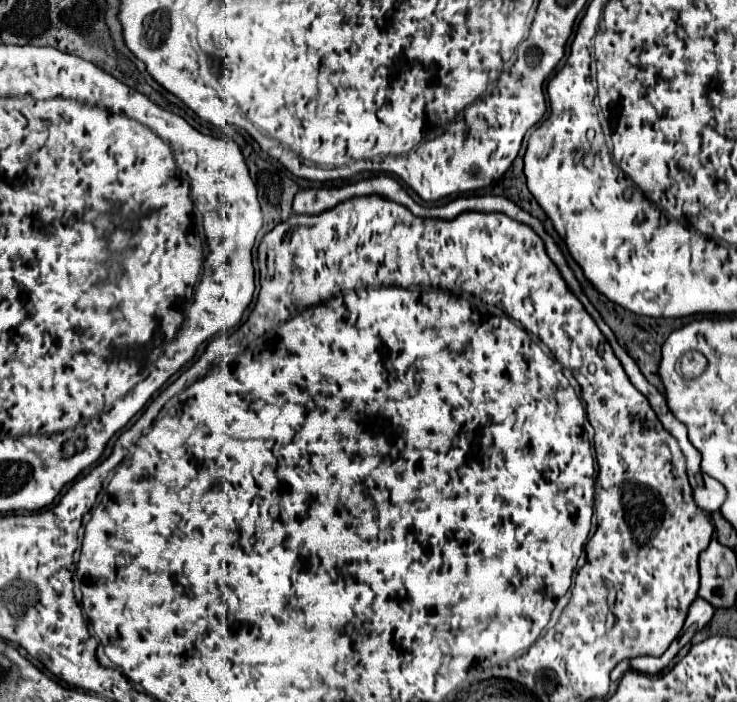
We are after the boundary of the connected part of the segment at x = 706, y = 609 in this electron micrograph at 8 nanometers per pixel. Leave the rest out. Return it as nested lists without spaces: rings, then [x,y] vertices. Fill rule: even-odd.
[[[697,597],[693,601],[693,605],[689,607],[689,615],[685,619],[685,627],[683,629],[689,629],[691,625],[697,625],[697,629],[703,629],[711,621],[713,613],[715,613],[715,609],[705,599]]]

